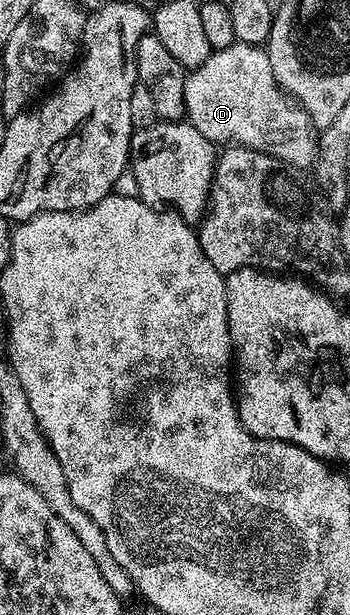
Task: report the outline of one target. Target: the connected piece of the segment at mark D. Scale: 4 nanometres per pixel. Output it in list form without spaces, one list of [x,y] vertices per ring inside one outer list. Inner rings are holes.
[[[235,42],[233,46],[213,51],[204,64],[187,73],[184,104],[185,121],[193,124],[200,136],[219,147],[242,146],[245,150],[255,150],[304,171],[309,171],[318,158],[319,131],[301,104],[285,94],[280,84],[276,84],[276,76],[272,76],[272,64],[268,64],[268,56],[261,46]]]

